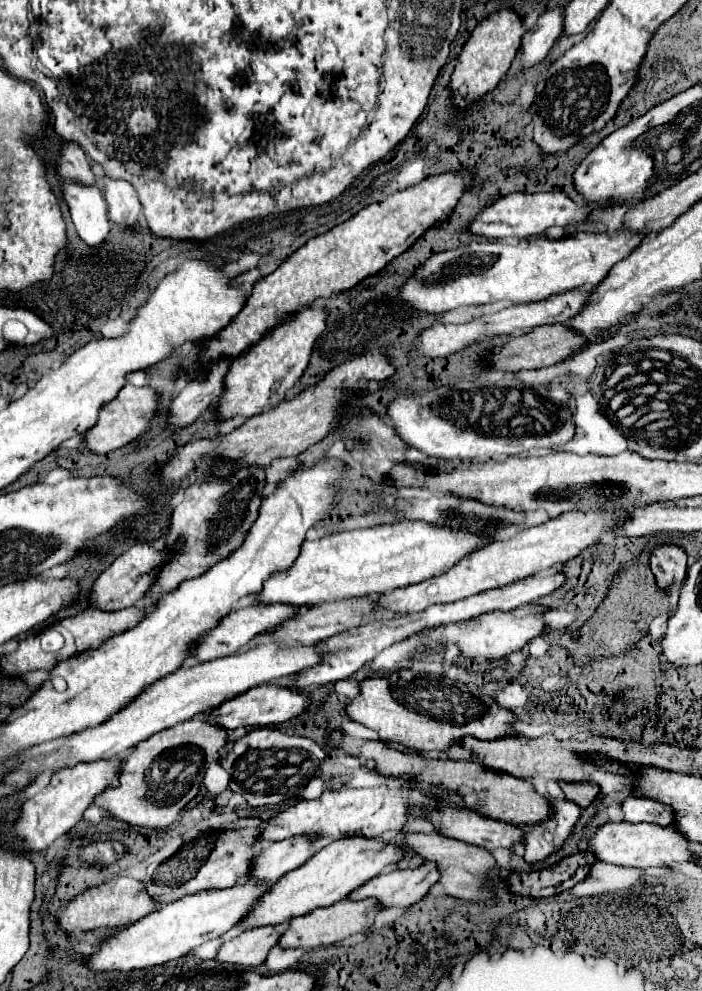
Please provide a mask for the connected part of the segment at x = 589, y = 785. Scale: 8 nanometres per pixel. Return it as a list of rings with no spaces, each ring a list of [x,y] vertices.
[[[560,780],[558,784],[560,784],[564,796],[582,808],[588,806],[598,794],[598,786],[590,780],[588,782],[564,782],[564,780]]]

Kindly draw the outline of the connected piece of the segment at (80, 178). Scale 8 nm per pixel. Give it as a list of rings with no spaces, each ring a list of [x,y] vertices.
[[[68,142],[62,150],[62,156],[56,160],[58,166],[58,174],[64,180],[72,180],[84,186],[94,186],[96,184],[96,176],[88,164],[86,154],[82,152],[82,148],[78,148],[76,144]]]

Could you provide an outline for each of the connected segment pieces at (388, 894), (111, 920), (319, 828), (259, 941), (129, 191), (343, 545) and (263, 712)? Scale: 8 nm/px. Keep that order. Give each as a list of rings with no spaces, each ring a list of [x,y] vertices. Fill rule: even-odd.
[[[422,864],[414,870],[392,870],[382,876],[374,876],[360,888],[356,888],[348,898],[366,900],[376,898],[380,906],[386,908],[410,908],[420,902],[426,892],[438,882],[438,870],[434,864]]]
[[[118,878],[100,886],[92,886],[88,890],[84,890],[82,894],[78,894],[76,898],[72,898],[68,902],[68,906],[58,914],[56,922],[58,928],[66,934],[72,934],[74,930],[112,930],[112,928],[120,928],[128,922],[138,920],[140,916],[148,914],[152,908],[156,908],[158,904],[148,900],[146,892],[144,892],[144,884],[140,884],[140,880],[134,878]]]
[[[386,778],[380,786],[376,788],[342,788],[342,790],[324,790],[320,798],[316,800],[300,800],[294,806],[288,806],[286,810],[278,812],[276,816],[272,816],[272,820],[268,820],[264,826],[260,826],[260,834],[256,838],[256,842],[264,842],[264,840],[272,840],[272,842],[280,842],[286,838],[294,838],[294,836],[304,836],[308,840],[340,840],[340,838],[348,838],[348,836],[366,836],[366,838],[374,838],[380,836],[386,830],[394,830],[400,832],[404,830],[408,816],[408,806],[432,806],[432,804],[442,804],[446,806],[446,802],[438,802],[426,794],[422,794],[416,788],[408,788],[404,784],[400,784],[394,778]]]
[[[254,928],[246,930],[238,938],[232,938],[222,944],[222,948],[216,954],[216,962],[234,964],[242,968],[254,968],[260,966],[272,946],[276,946],[276,940],[280,936],[282,928]]]
[[[104,178],[104,180],[106,180],[104,198],[108,202],[110,222],[128,226],[128,228],[136,226],[142,204],[140,204],[132,184],[128,184],[126,180],[110,180],[110,178]]]
[[[398,522],[338,532],[314,542],[304,540],[294,564],[288,570],[272,574],[262,590],[254,594],[254,604],[290,604],[302,608],[384,594],[446,572],[482,542],[486,542],[486,536],[424,522]]]
[[[262,684],[256,688],[250,688],[248,692],[244,692],[244,696],[236,696],[232,700],[224,700],[218,708],[212,708],[206,716],[206,722],[222,726],[222,728],[240,728],[240,726],[274,726],[274,724],[282,724],[298,714],[302,714],[308,706],[308,698],[300,692],[292,692],[286,686],[280,684]]]

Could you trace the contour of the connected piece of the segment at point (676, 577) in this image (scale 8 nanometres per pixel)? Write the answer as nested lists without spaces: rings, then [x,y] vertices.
[[[660,544],[650,554],[650,568],[660,588],[686,578],[686,554],[680,546]]]

